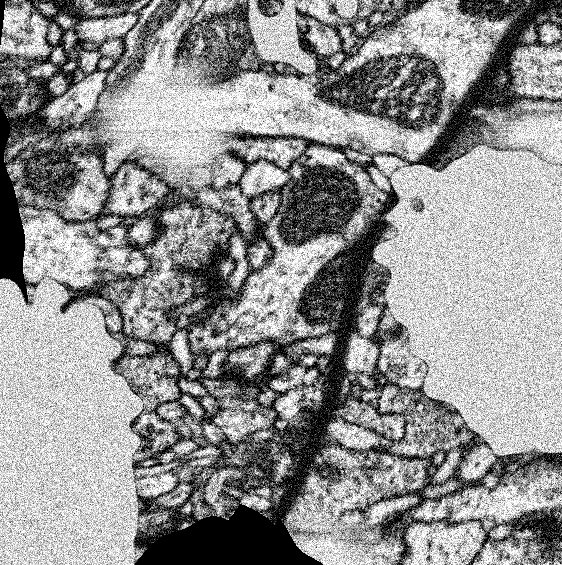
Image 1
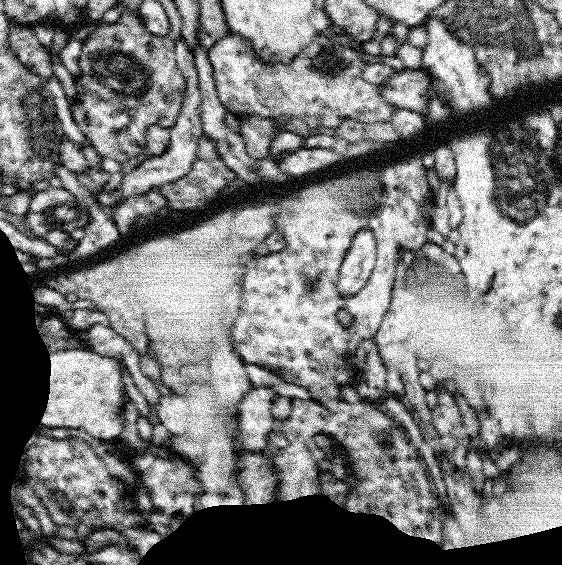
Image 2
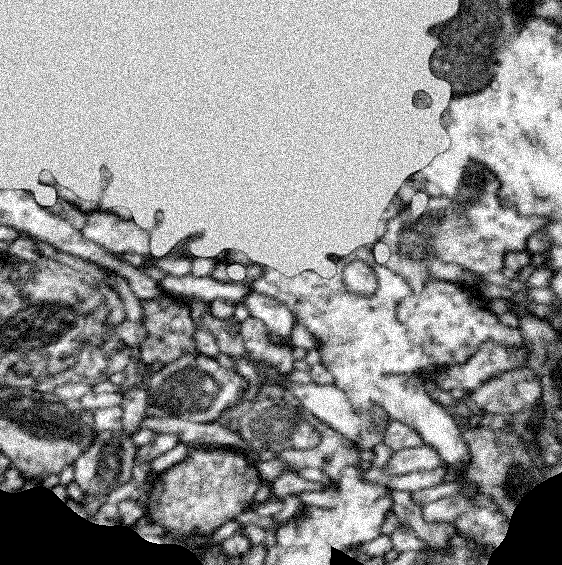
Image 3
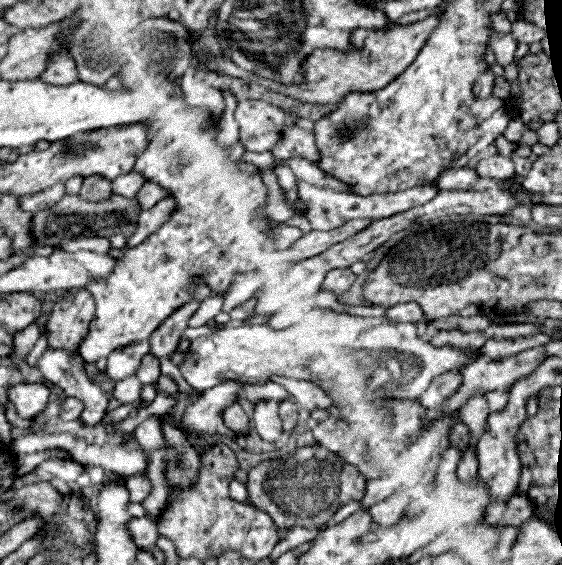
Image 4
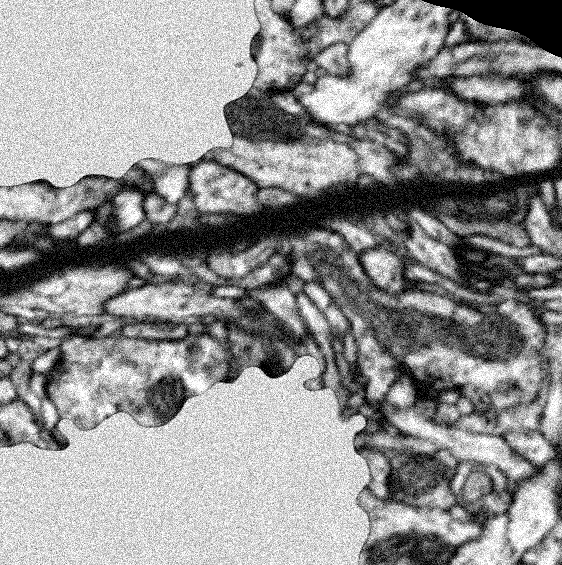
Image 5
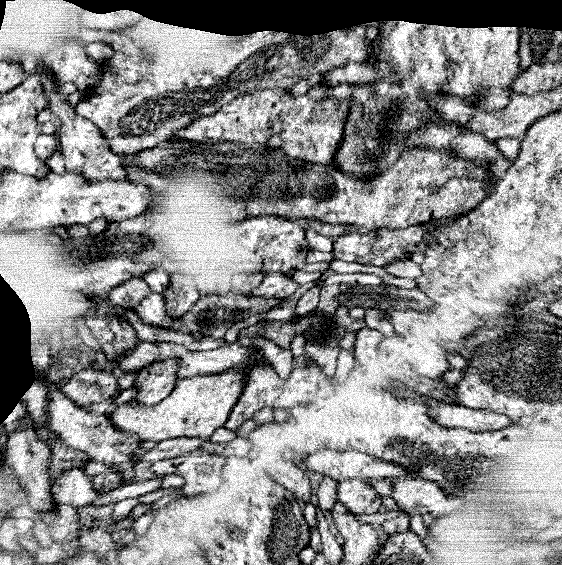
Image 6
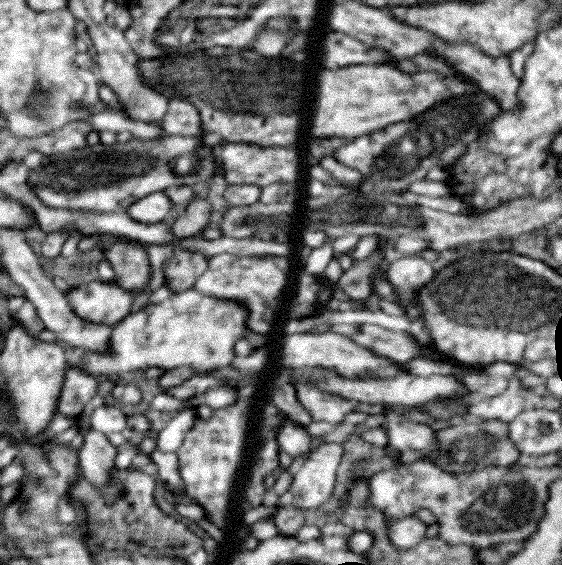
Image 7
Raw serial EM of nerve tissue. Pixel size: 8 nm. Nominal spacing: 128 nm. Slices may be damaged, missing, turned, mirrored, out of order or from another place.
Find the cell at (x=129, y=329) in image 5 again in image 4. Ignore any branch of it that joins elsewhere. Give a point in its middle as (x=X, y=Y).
(x=237, y=420)

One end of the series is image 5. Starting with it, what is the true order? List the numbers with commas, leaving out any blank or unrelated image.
5, 7, 6, 4, 1, 2, 3

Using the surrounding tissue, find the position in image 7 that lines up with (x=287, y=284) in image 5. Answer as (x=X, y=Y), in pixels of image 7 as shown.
(x=325, y=311)

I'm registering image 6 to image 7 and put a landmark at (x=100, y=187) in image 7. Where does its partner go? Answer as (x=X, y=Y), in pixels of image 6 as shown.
(x=76, y=273)

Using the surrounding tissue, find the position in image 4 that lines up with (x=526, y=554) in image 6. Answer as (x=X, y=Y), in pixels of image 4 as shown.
(x=410, y=460)

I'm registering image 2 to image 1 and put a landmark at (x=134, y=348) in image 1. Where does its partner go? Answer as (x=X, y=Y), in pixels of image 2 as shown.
(x=200, y=66)

